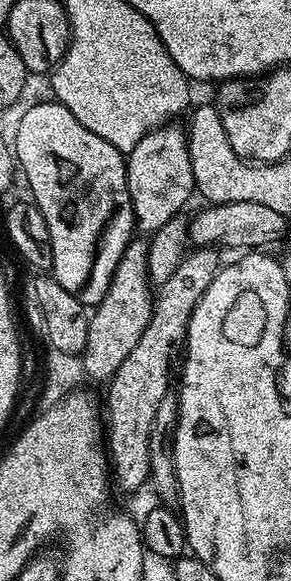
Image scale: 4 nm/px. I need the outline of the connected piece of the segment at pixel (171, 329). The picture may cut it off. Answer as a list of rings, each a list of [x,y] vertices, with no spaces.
[[[195,248],[186,253],[184,260],[175,268],[167,284],[156,287],[151,318],[139,344],[131,348],[127,360],[119,364],[107,383],[109,395],[103,398],[103,422],[107,427],[107,453],[115,486],[125,492],[132,492],[147,480],[148,444],[151,436],[152,422],[159,402],[170,393],[169,369],[173,366],[173,353],[185,341],[185,333],[191,320],[191,312],[199,304],[203,292],[211,288],[218,270],[223,265],[218,251],[213,248]]]

